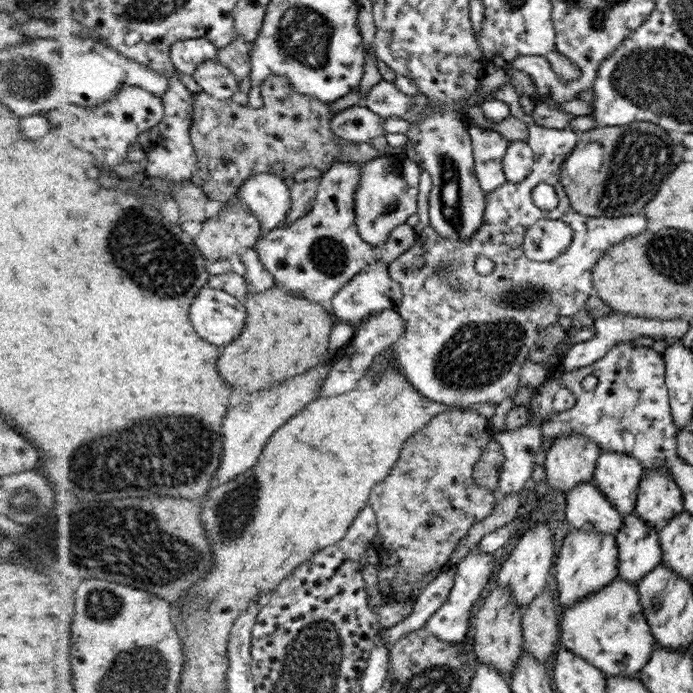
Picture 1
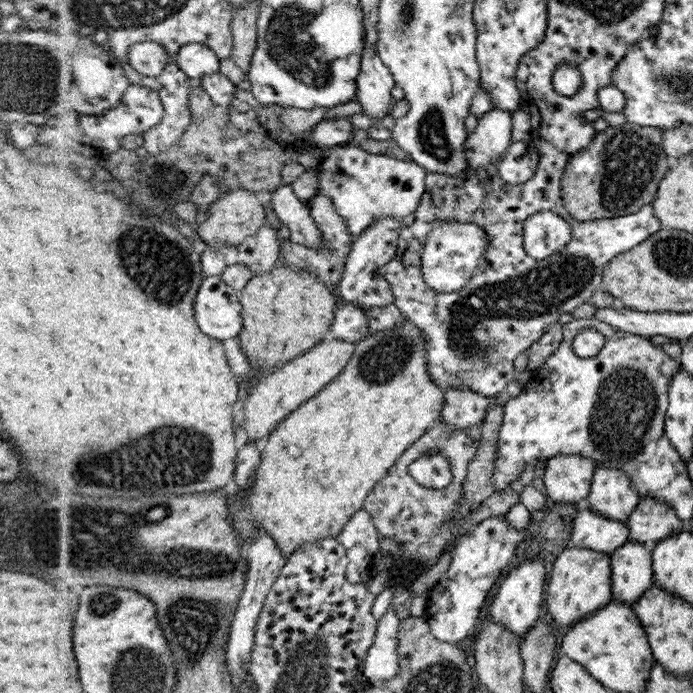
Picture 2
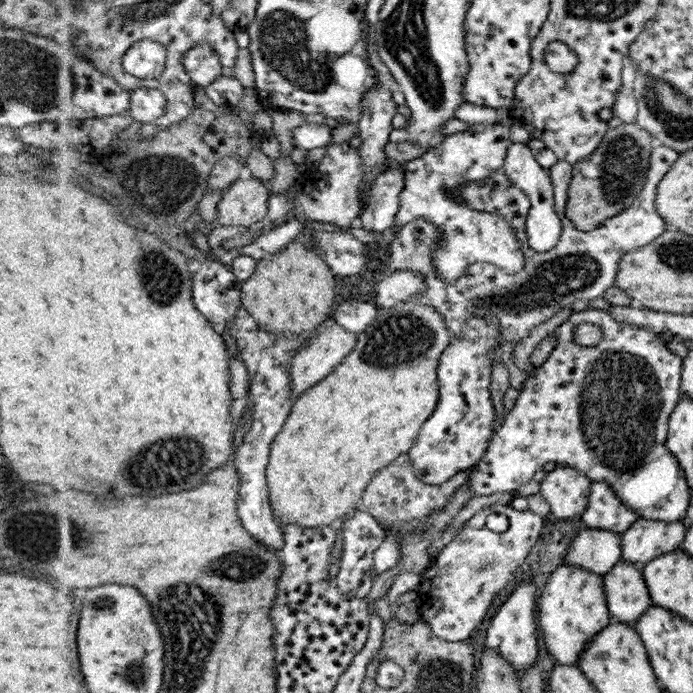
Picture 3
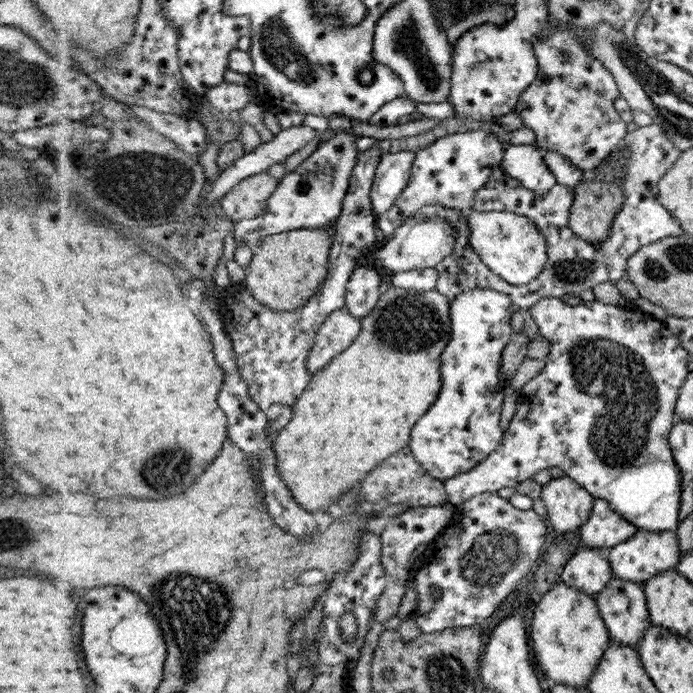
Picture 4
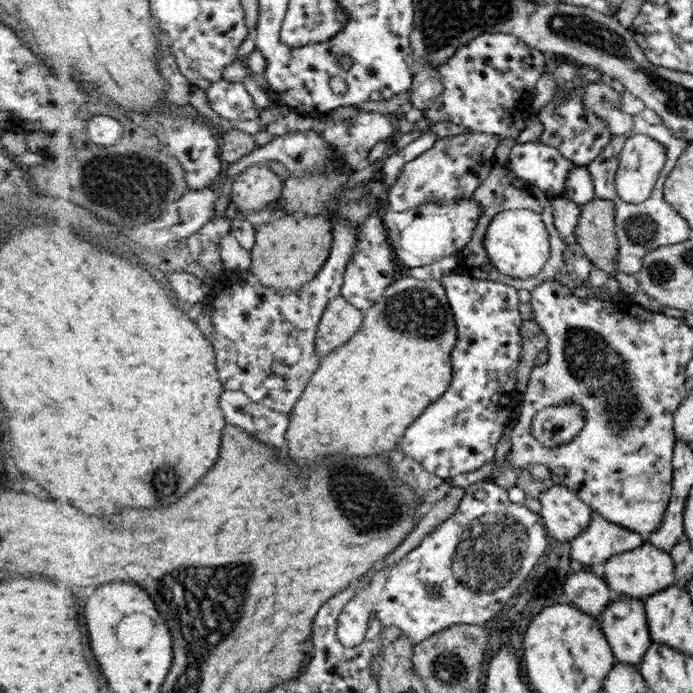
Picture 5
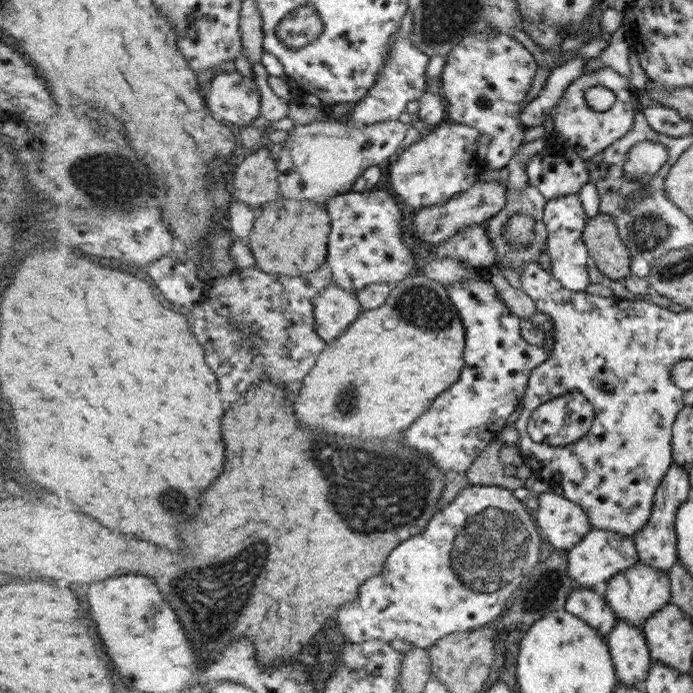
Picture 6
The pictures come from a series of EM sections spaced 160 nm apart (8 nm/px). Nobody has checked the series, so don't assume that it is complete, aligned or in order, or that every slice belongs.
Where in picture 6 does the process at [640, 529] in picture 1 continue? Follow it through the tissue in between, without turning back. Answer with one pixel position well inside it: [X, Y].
[628, 645]

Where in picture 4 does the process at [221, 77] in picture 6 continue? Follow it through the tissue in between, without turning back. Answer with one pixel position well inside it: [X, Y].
[226, 97]

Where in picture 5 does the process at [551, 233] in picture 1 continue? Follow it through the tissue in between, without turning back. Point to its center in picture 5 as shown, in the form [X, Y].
[536, 163]

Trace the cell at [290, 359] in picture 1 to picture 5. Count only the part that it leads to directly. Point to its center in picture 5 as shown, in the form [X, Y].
[289, 254]

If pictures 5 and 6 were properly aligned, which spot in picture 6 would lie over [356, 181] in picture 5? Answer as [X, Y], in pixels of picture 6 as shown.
[356, 181]

